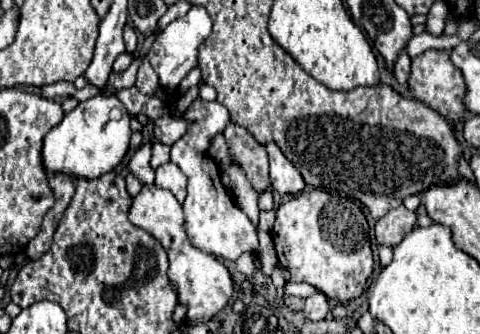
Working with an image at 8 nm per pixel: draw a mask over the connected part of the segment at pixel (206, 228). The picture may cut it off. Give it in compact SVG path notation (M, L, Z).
M195 100L189 110L183 114L185 120L193 120L187 134L177 140L171 148L171 162L181 168L181 172L187 176L187 196L183 202L185 212L185 230L189 240L203 252L209 252L213 256L237 260L243 252L255 252L257 248L257 232L255 226L249 222L245 212L233 204L231 194L223 188L219 168L217 164L207 158L207 148L211 142L211 136L225 130L229 124L229 112L219 102L203 102Z

